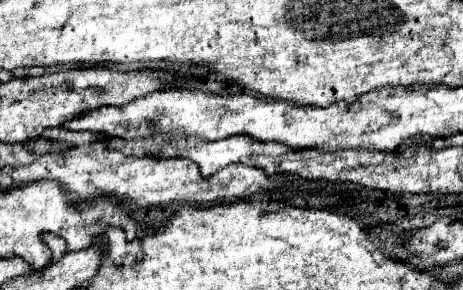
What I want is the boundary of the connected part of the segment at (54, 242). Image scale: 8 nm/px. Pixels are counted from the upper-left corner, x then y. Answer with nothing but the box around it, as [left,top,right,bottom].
[43,235,65,261]

